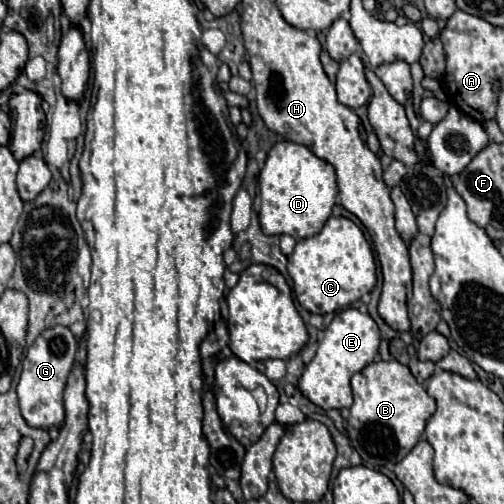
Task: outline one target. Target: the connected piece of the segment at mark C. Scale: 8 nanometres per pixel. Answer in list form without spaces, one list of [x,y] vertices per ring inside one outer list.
[[[330,216],[318,234],[298,240],[292,256],[288,256],[288,274],[294,282],[294,292],[300,306],[314,314],[342,310],[368,294],[376,284],[372,248],[362,230],[344,216]]]

